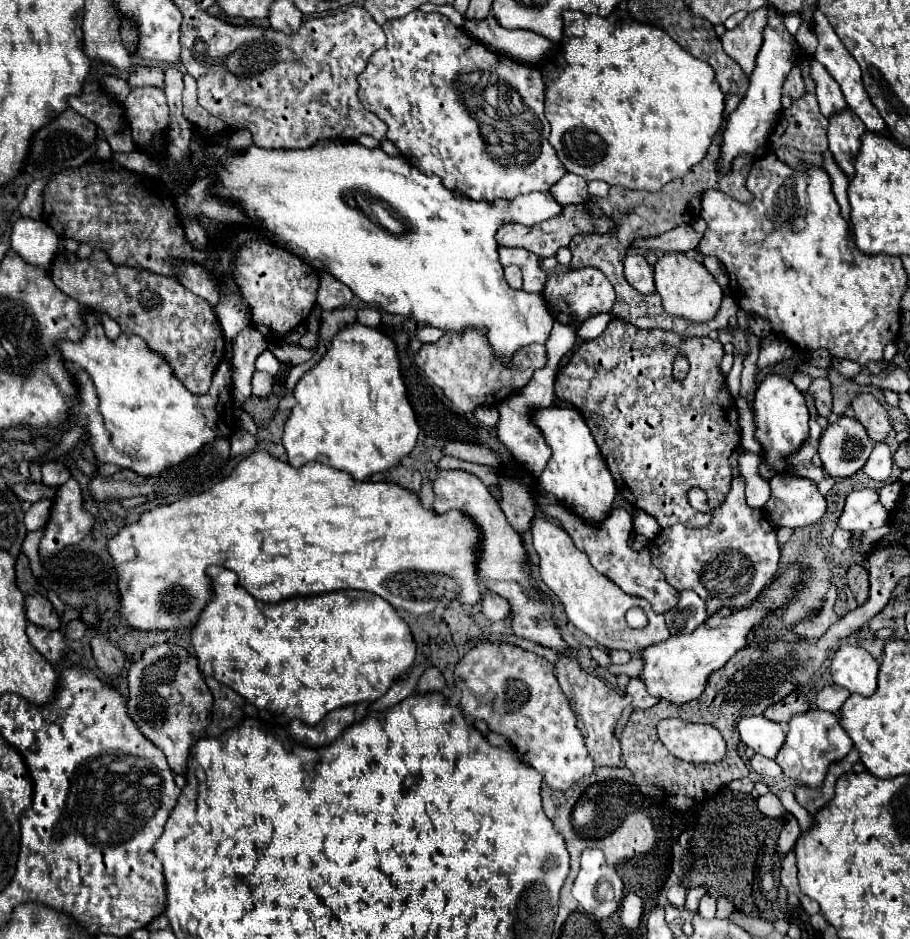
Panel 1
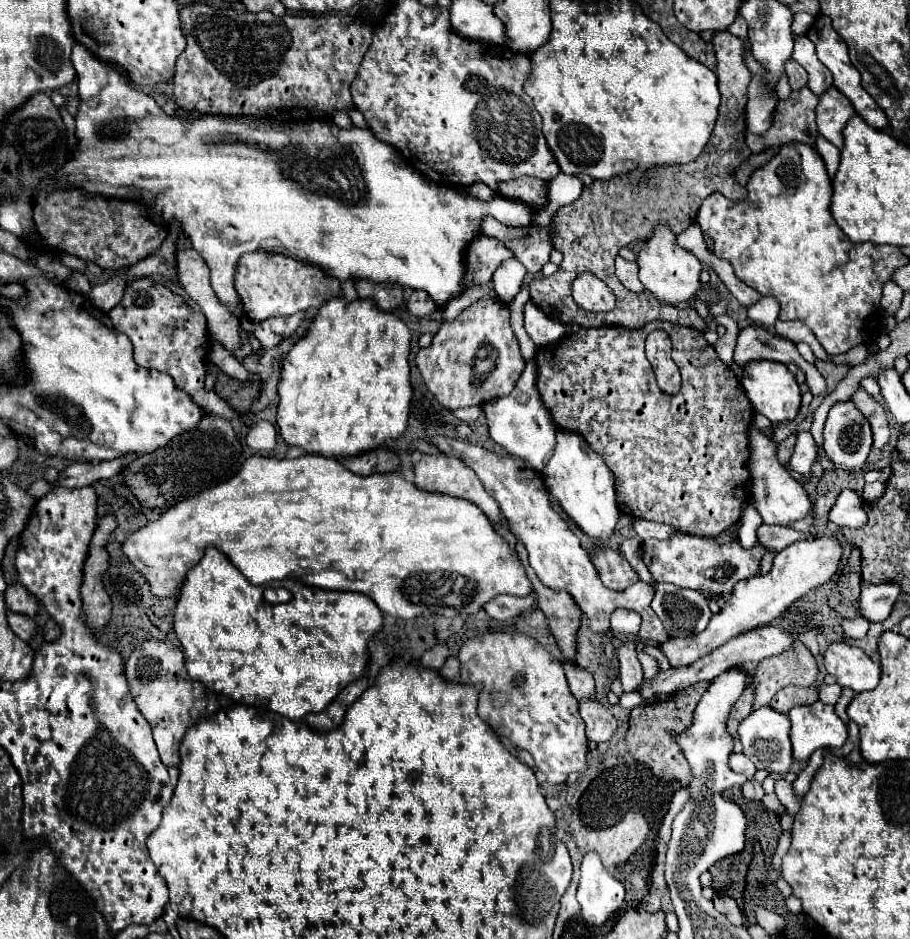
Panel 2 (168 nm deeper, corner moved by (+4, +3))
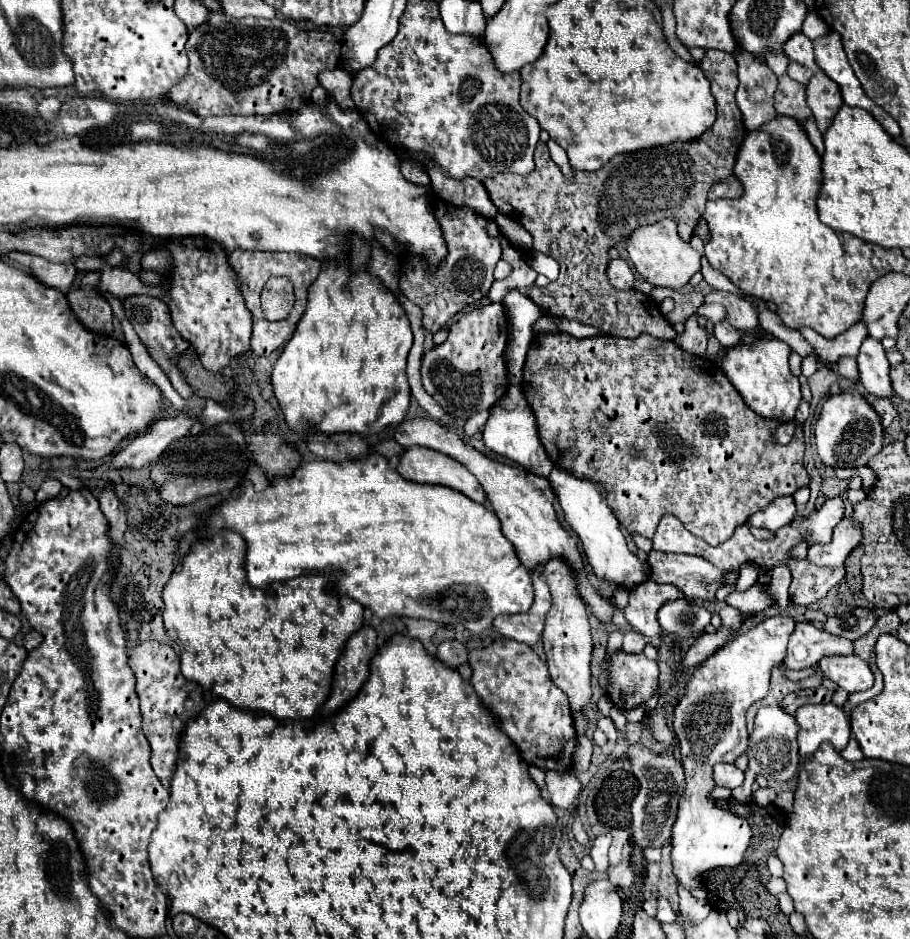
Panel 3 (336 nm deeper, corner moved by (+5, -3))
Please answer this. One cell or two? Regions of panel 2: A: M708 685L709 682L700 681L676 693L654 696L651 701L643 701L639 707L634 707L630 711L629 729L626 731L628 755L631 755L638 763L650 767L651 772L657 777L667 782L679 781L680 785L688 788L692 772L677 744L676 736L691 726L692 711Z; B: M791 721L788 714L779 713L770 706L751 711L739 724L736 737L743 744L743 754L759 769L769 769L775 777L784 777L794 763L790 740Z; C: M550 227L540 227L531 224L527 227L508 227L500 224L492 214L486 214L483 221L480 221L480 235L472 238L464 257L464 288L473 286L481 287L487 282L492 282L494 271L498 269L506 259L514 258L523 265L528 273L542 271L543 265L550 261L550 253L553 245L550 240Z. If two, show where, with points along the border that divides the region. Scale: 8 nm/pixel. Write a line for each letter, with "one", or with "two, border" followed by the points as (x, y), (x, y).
A: one
B: one
C: two, border (480, 232), (482, 231), (489, 236), (496, 237), (506, 247), (512, 257)

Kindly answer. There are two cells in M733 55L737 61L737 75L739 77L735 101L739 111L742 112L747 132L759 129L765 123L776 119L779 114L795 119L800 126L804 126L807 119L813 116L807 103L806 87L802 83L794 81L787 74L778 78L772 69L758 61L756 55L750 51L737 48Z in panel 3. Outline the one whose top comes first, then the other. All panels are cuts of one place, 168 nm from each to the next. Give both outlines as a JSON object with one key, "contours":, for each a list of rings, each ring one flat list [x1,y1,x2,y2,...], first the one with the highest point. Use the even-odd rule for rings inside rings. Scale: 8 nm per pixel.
{"contours":[[[737,48,733,55,739,77,735,101,742,112,747,132,752,132,779,115,774,107,779,78,750,51]],[[787,74,779,78,774,95,774,107,777,113,795,119,800,126,804,126,807,119,813,116,807,103,806,87]]]}

